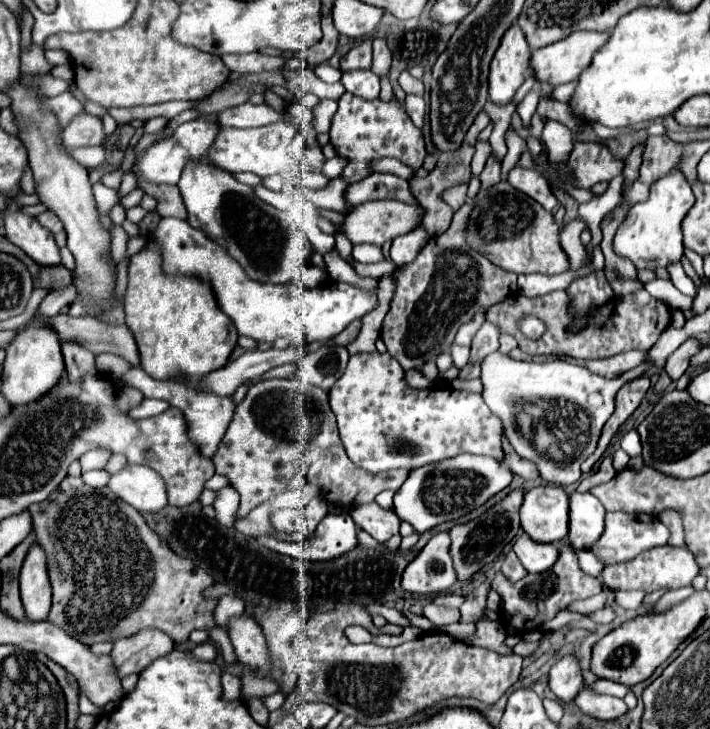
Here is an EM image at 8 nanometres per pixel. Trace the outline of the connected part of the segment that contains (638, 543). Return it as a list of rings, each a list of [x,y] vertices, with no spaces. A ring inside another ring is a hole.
[[[608,513],[606,519],[606,529],[604,535],[600,535],[600,539],[592,545],[592,553],[604,563],[604,565],[616,565],[628,559],[634,559],[636,555],[640,555],[642,551],[648,551],[652,547],[658,545],[666,545],[668,543],[668,529],[666,525],[654,517],[654,515],[644,515],[644,513]]]

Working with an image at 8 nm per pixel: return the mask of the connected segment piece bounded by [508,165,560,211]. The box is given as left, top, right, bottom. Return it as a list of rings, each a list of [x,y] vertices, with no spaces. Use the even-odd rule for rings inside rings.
[[[514,167],[510,173],[508,173],[508,183],[526,193],[528,197],[532,197],[534,201],[538,201],[546,211],[552,211],[560,205],[558,197],[554,195],[554,191],[548,187],[548,181],[534,169],[522,169],[522,167]]]

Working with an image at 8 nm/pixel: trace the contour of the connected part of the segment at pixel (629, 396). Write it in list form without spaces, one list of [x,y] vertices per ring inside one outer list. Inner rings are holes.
[[[640,379],[640,381],[632,381],[628,385],[622,385],[622,389],[616,395],[616,411],[612,413],[612,419],[608,419],[608,423],[604,425],[604,431],[602,431],[600,441],[598,441],[598,449],[584,461],[584,467],[582,467],[584,475],[590,473],[592,467],[594,467],[594,463],[602,457],[602,453],[606,451],[610,439],[618,431],[618,427],[638,409],[638,405],[644,399],[648,387],[650,387],[648,379]]]

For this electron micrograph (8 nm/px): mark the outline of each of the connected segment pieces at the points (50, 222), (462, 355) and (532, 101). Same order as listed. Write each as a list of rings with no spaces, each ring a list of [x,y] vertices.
[[[46,211],[46,213],[38,215],[36,219],[40,221],[40,225],[48,227],[48,229],[54,233],[54,239],[56,239],[58,247],[64,247],[64,245],[66,245],[66,233],[64,233],[64,225],[60,223],[60,219],[58,219],[56,215],[52,215],[50,211]]]
[[[454,343],[450,353],[452,353],[452,359],[454,359],[454,365],[464,367],[464,363],[468,363],[468,357],[470,357],[470,347],[462,347],[462,345]]]
[[[532,89],[522,101],[520,101],[520,105],[518,105],[518,115],[520,115],[520,119],[522,119],[522,127],[524,129],[528,129],[528,125],[530,125],[530,119],[532,119],[532,115],[536,113],[536,105],[538,105],[538,101],[540,101],[540,97],[538,97],[538,91],[536,89]]]

